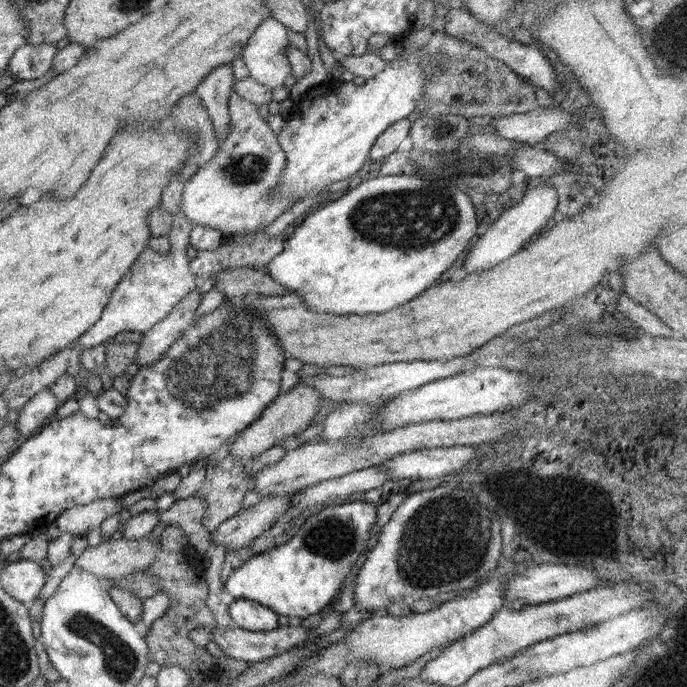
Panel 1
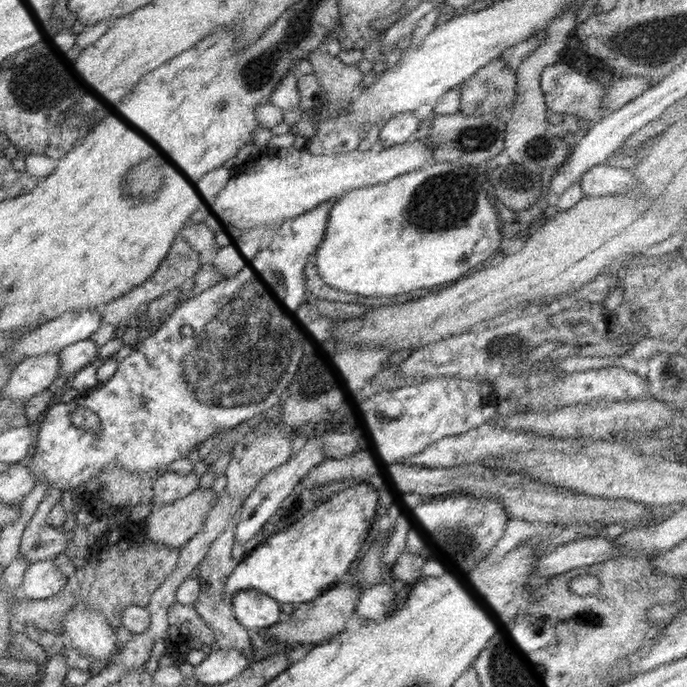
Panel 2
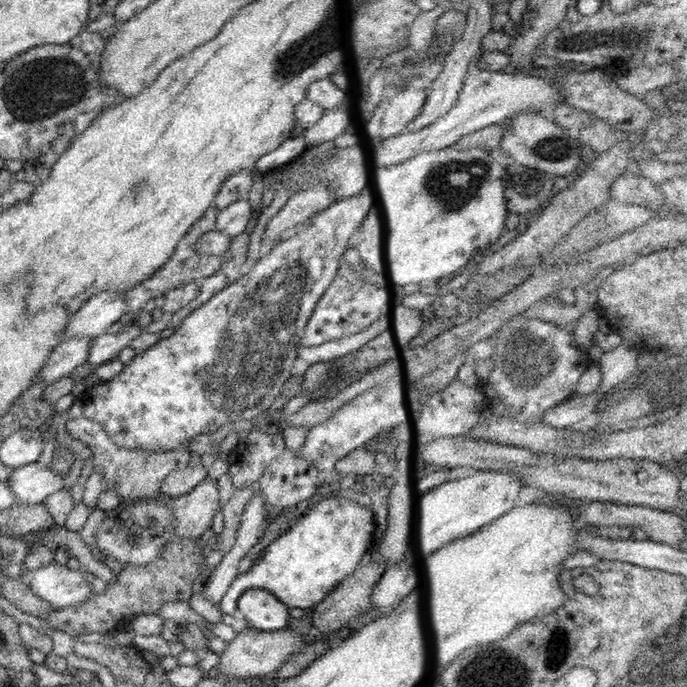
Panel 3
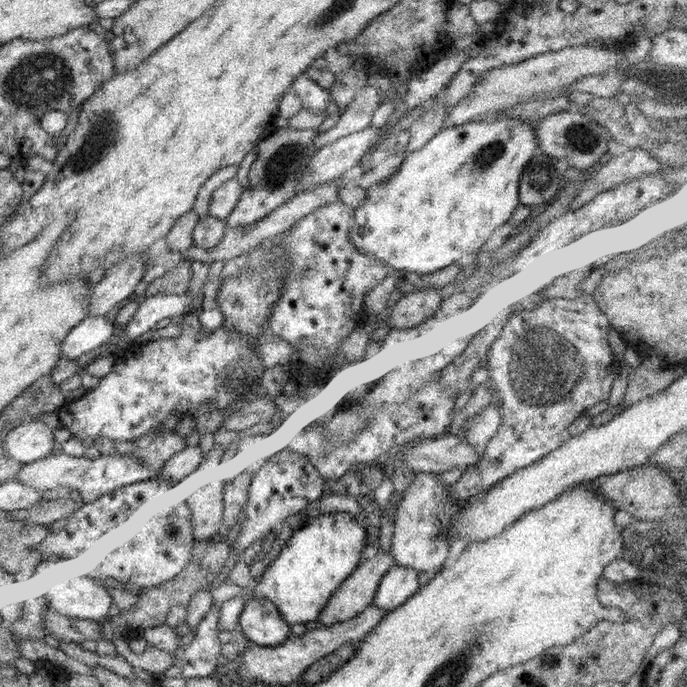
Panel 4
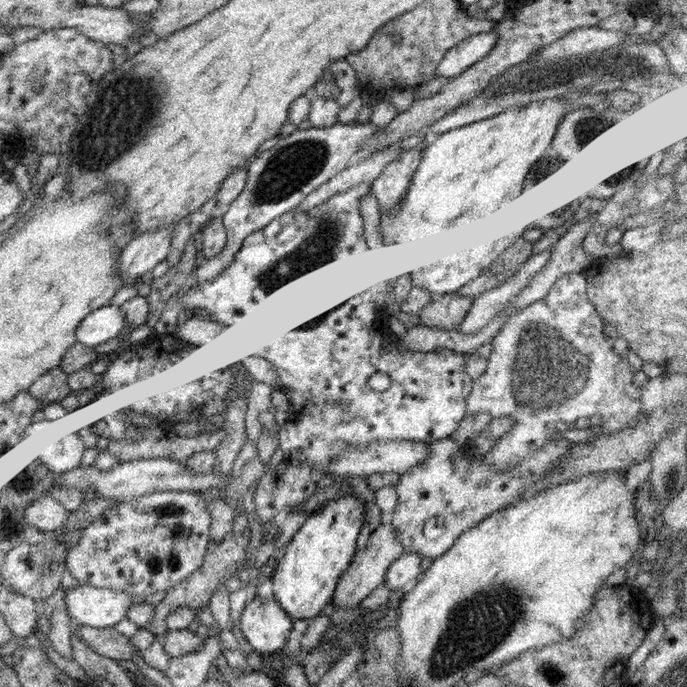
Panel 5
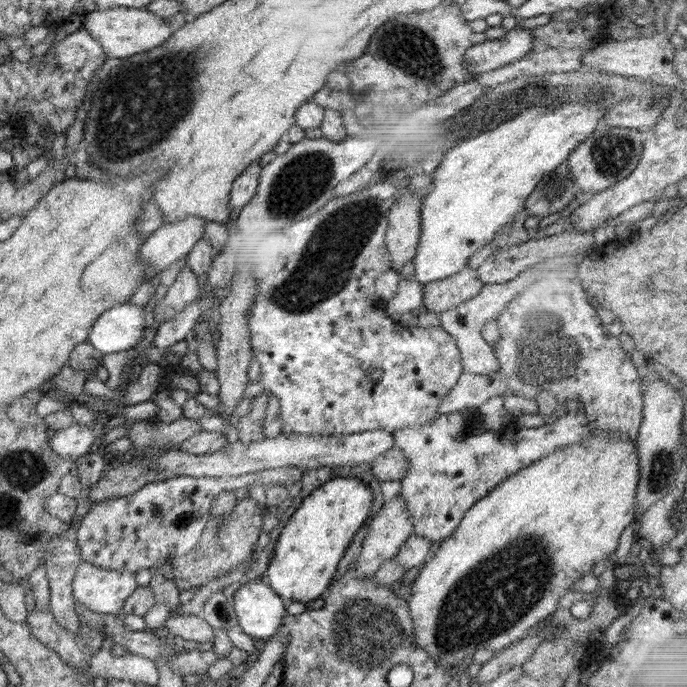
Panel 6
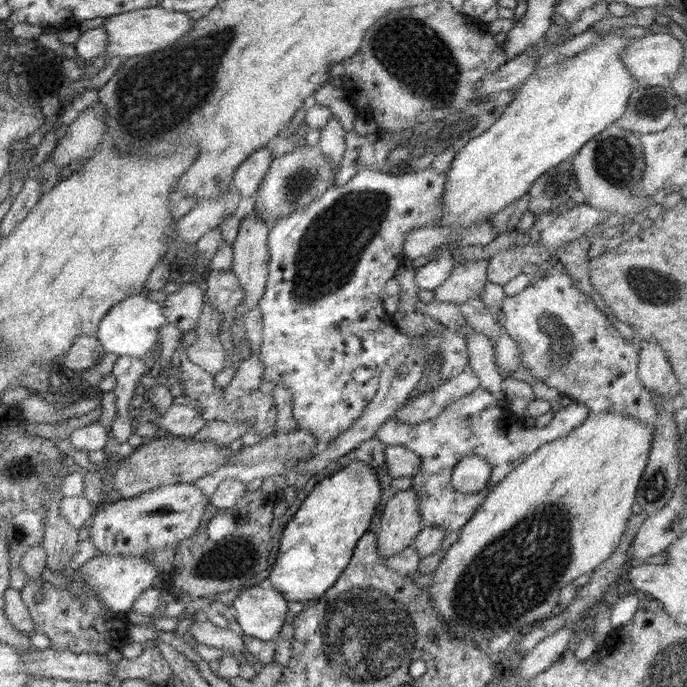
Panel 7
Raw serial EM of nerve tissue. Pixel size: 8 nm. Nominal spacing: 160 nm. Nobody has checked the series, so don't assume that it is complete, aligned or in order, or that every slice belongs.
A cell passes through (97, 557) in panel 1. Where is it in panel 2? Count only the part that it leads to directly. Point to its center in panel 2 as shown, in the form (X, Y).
(174, 525)

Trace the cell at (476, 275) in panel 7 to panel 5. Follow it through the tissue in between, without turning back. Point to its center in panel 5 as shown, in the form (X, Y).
(446, 311)

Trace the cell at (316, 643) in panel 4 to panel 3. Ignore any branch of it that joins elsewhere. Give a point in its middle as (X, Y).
(255, 654)

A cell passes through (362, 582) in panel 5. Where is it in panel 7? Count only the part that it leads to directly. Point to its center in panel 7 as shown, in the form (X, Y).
(400, 523)

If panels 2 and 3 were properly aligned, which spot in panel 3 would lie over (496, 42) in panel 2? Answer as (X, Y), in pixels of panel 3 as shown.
(484, 40)

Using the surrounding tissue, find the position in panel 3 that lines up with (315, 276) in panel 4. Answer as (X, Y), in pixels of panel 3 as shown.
(335, 286)

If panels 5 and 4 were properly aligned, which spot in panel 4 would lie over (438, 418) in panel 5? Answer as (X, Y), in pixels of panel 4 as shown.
(437, 417)

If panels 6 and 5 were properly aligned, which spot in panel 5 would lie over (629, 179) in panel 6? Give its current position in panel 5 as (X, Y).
(637, 193)

